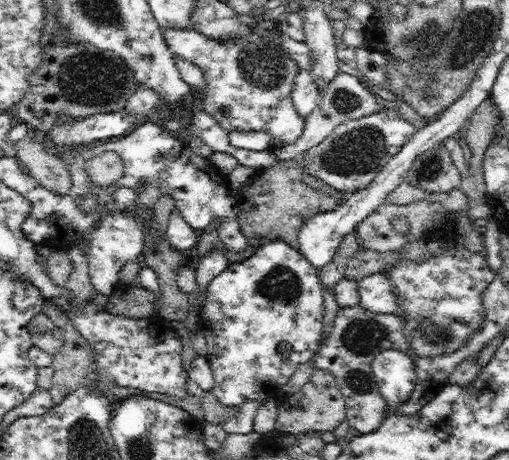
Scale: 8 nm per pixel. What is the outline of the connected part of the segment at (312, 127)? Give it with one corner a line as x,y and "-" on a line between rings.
339,71
324,88
319,103
314,110
305,118
304,130
296,142
292,144
283,144
281,147
274,147
272,151
276,154
278,161
296,159
296,157
310,147
316,146
321,140
324,140
330,133
346,120
358,120
362,116
374,114
384,101
384,98
370,88
364,81
358,80
356,76
346,72

